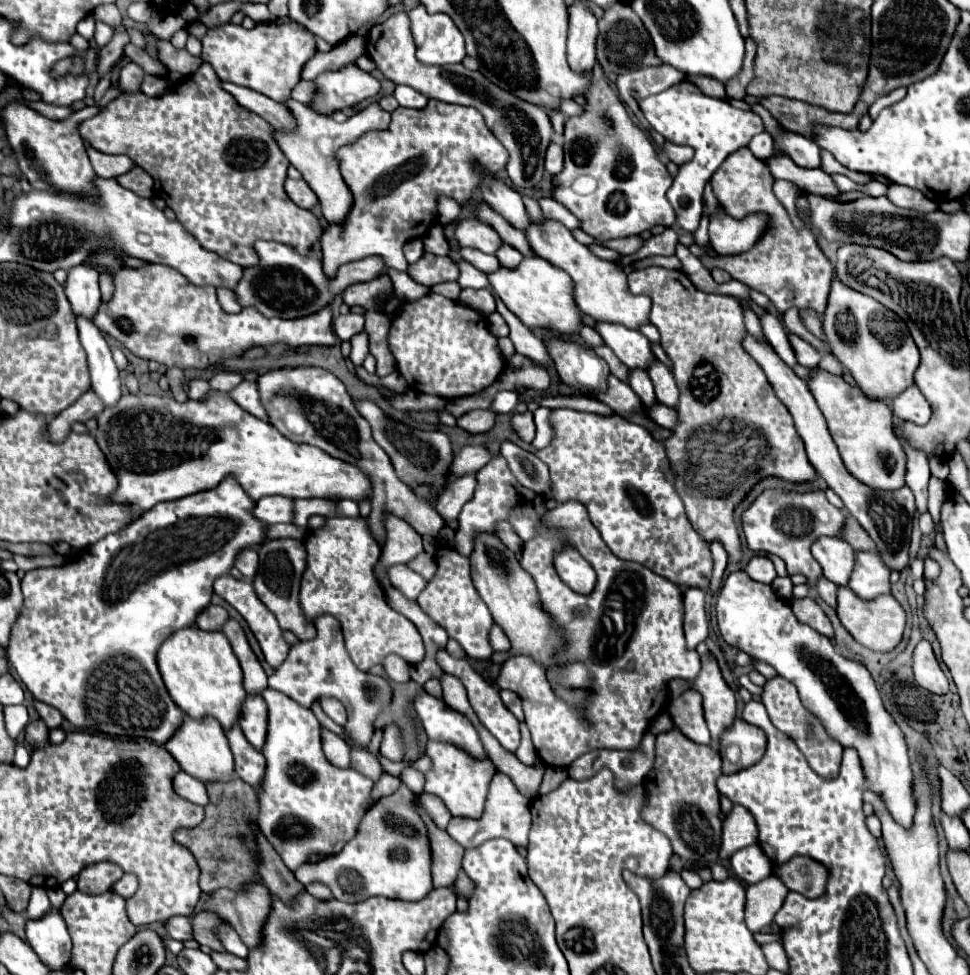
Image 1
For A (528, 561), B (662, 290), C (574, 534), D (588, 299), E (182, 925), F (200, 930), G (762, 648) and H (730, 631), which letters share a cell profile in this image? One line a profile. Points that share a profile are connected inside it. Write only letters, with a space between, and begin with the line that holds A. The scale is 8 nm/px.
A C
B
D
E
F
G H

